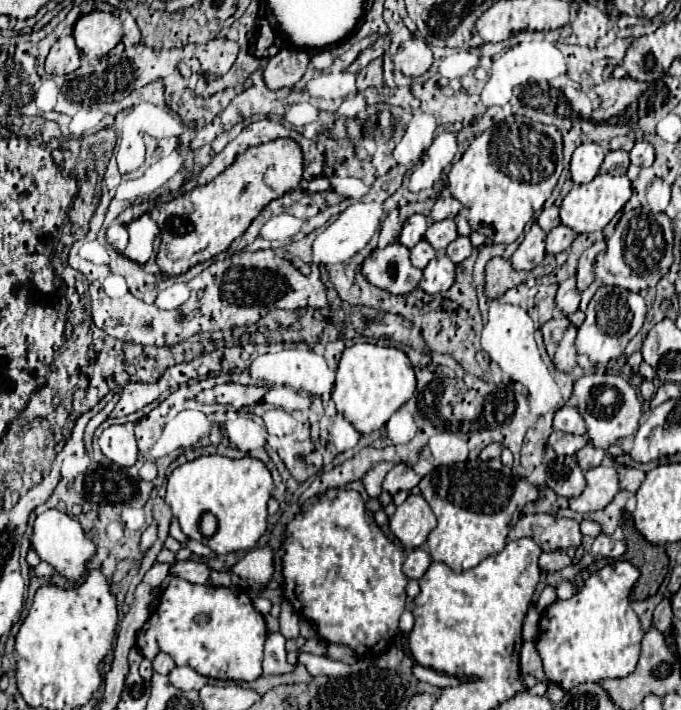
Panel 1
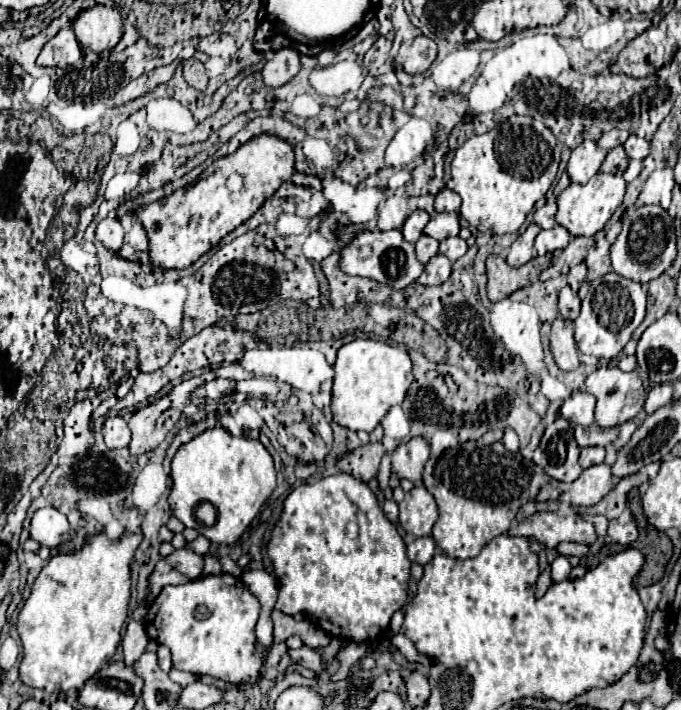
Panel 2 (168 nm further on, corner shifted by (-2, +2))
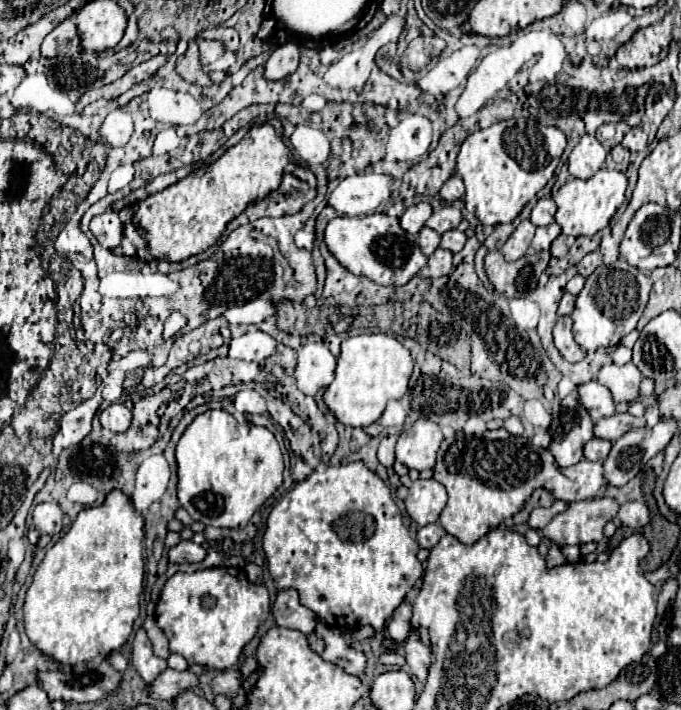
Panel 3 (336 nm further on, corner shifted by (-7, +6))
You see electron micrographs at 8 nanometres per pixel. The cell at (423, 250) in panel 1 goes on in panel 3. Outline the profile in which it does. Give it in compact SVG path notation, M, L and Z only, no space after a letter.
M423 228L417 236L417 242L419 242L419 248L425 256L431 256L437 248L439 248L439 242L441 242L441 234L437 234L435 230L431 228Z

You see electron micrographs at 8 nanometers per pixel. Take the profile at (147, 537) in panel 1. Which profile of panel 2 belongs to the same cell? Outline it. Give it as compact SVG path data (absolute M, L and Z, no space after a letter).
M104 532L90 534L86 544L80 550L70 554L56 554L42 568L38 578L34 580L32 592L24 602L18 614L18 634L24 646L24 660L20 664L20 678L24 684L32 688L44 688L48 692L54 690L80 690L88 678L92 678L102 666L106 666L118 644L120 632L128 616L130 602L130 562L138 544L142 542L142 534L124 534L118 540L110 540Z

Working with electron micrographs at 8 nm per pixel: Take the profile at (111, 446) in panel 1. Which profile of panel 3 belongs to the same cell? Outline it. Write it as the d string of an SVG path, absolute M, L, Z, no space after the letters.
M111 404L101 412L99 420L101 420L101 426L111 434L127 432L131 426L131 410L125 404Z

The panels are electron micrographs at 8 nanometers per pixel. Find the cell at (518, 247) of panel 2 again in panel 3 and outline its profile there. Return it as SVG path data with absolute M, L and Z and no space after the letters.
M523 220L517 230L511 234L509 242L505 242L503 246L503 256L507 262L515 262L519 258L523 258L531 246L531 240L535 236L535 226L531 224L531 220Z

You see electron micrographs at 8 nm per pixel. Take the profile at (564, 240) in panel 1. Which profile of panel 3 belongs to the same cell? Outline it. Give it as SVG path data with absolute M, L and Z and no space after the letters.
M557 222L549 224L549 226L539 226L537 232L535 232L535 238L531 242L531 248L535 252L541 252L541 250L549 250L553 240L561 234L561 226Z

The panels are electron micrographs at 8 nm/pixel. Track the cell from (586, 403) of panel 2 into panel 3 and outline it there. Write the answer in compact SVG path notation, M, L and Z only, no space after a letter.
M597 380L579 386L579 404L589 412L593 420L601 420L605 416L615 414L615 402L605 386Z

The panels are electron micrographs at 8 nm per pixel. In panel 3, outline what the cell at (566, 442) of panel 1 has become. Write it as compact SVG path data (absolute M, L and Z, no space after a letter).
M625 412L625 414L613 414L613 416L609 416L609 418L599 420L599 422L593 426L593 434L597 438L615 442L615 440L619 440L625 432L629 432L631 428L637 428L637 426L643 426L643 424L645 424L645 418L635 418L635 416L631 416L629 412Z

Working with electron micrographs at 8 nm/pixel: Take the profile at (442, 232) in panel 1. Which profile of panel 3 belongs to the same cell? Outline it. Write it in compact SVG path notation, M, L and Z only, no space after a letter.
M445 206L441 210L435 210L433 216L425 222L429 228L433 228L435 232L443 234L447 230L455 230L461 222L461 210L453 208L453 206Z

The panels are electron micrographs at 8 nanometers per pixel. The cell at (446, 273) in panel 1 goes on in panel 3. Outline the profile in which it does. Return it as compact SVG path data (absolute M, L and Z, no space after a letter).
M437 248L431 256L429 256L429 262L427 266L419 272L421 276L427 276L427 278L439 278L439 276L445 276L451 272L451 260L453 260L453 254L449 250L443 250L443 248Z

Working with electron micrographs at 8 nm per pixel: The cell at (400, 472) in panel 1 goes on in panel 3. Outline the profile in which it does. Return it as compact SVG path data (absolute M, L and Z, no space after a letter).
M425 418L417 420L397 440L397 460L407 468L429 470L435 466L435 454L443 440L441 428Z

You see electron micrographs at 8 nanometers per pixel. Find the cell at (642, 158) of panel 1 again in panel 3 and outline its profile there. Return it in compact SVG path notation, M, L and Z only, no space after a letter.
M631 128L627 134L625 134L625 138L623 138L623 142L621 142L627 150L631 150L631 152L641 152L641 150L645 150L649 144L647 144L647 134L641 130L641 128Z

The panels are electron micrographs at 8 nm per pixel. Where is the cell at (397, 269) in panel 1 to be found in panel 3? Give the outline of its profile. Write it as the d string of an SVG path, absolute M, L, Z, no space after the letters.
M387 214L359 218L337 216L325 228L325 244L337 262L341 262L341 266L345 266L349 272L367 276L383 286L403 286L427 264L427 258L417 246L417 238L401 230L399 218Z

